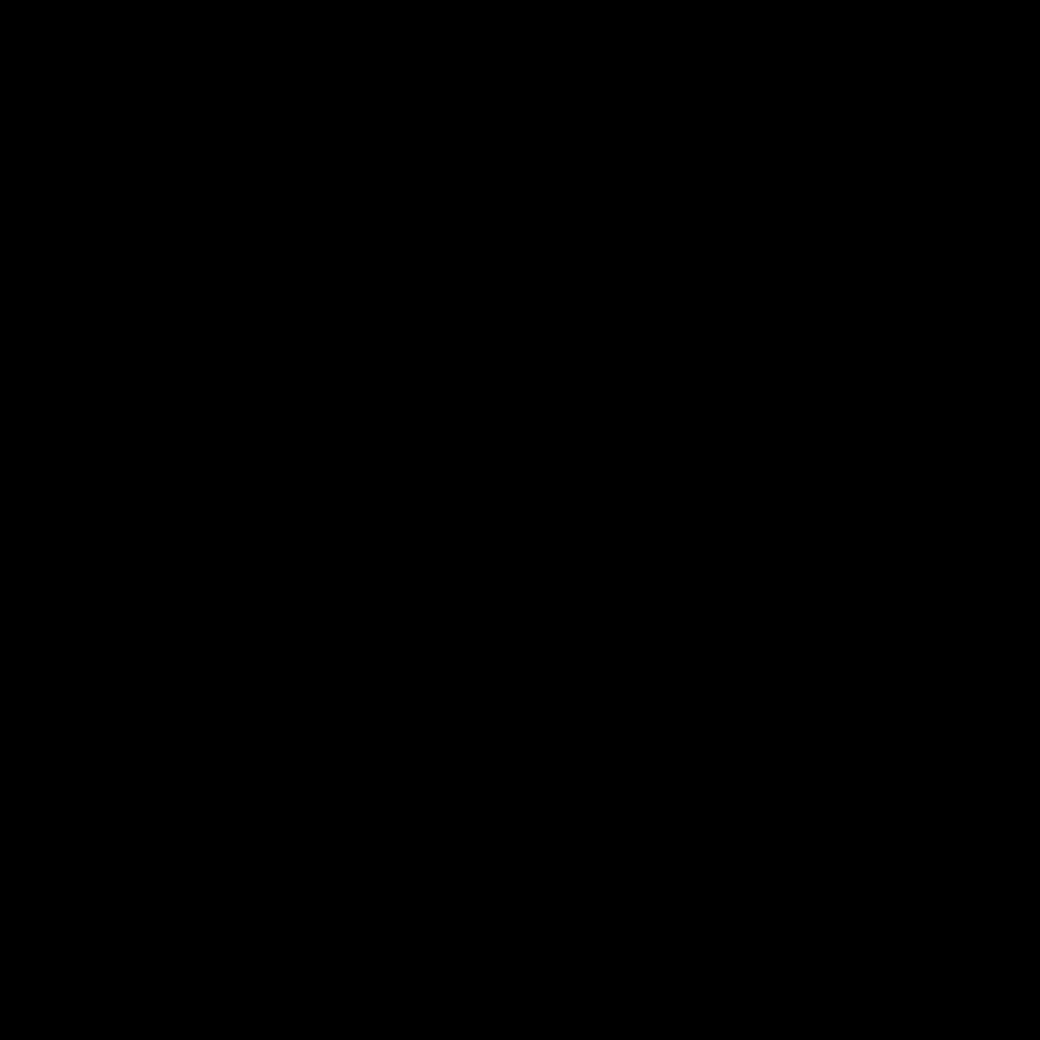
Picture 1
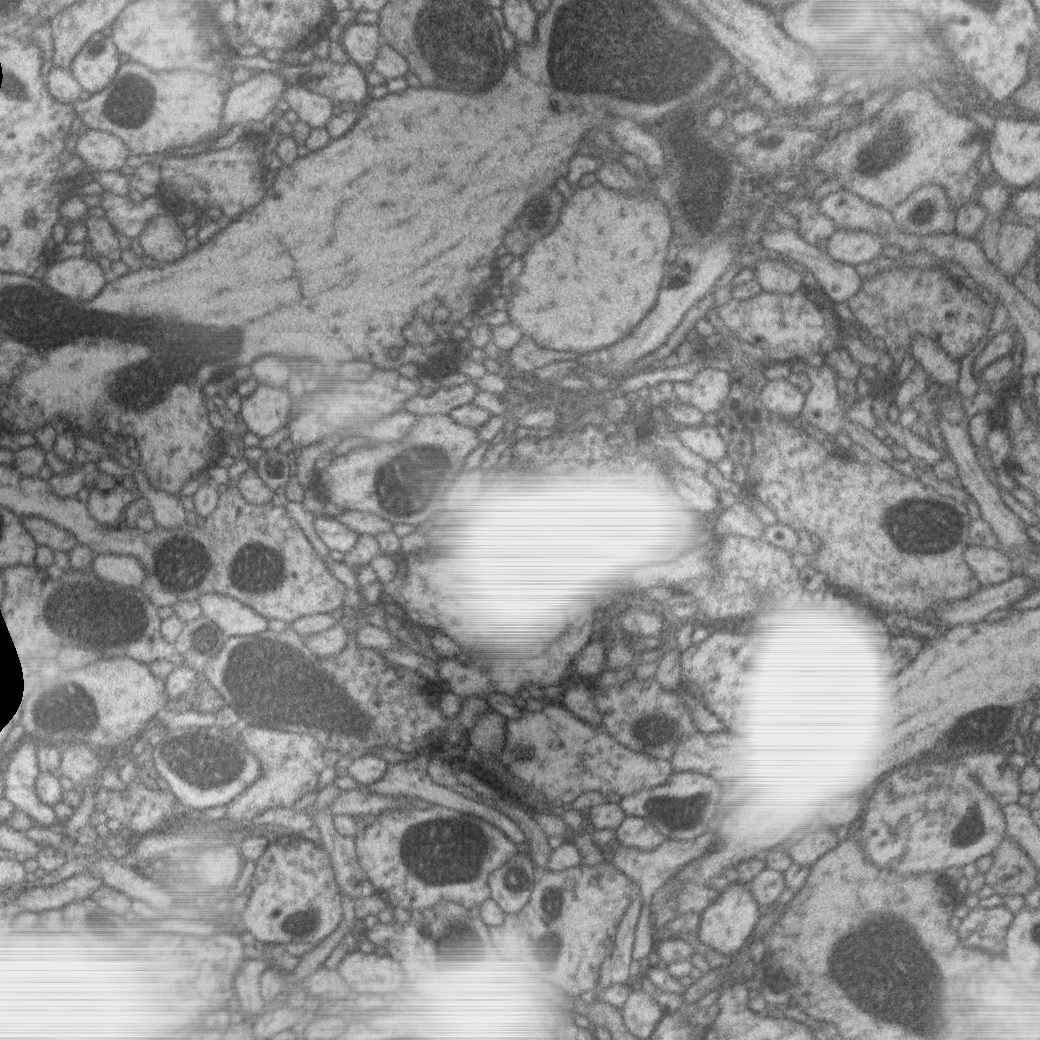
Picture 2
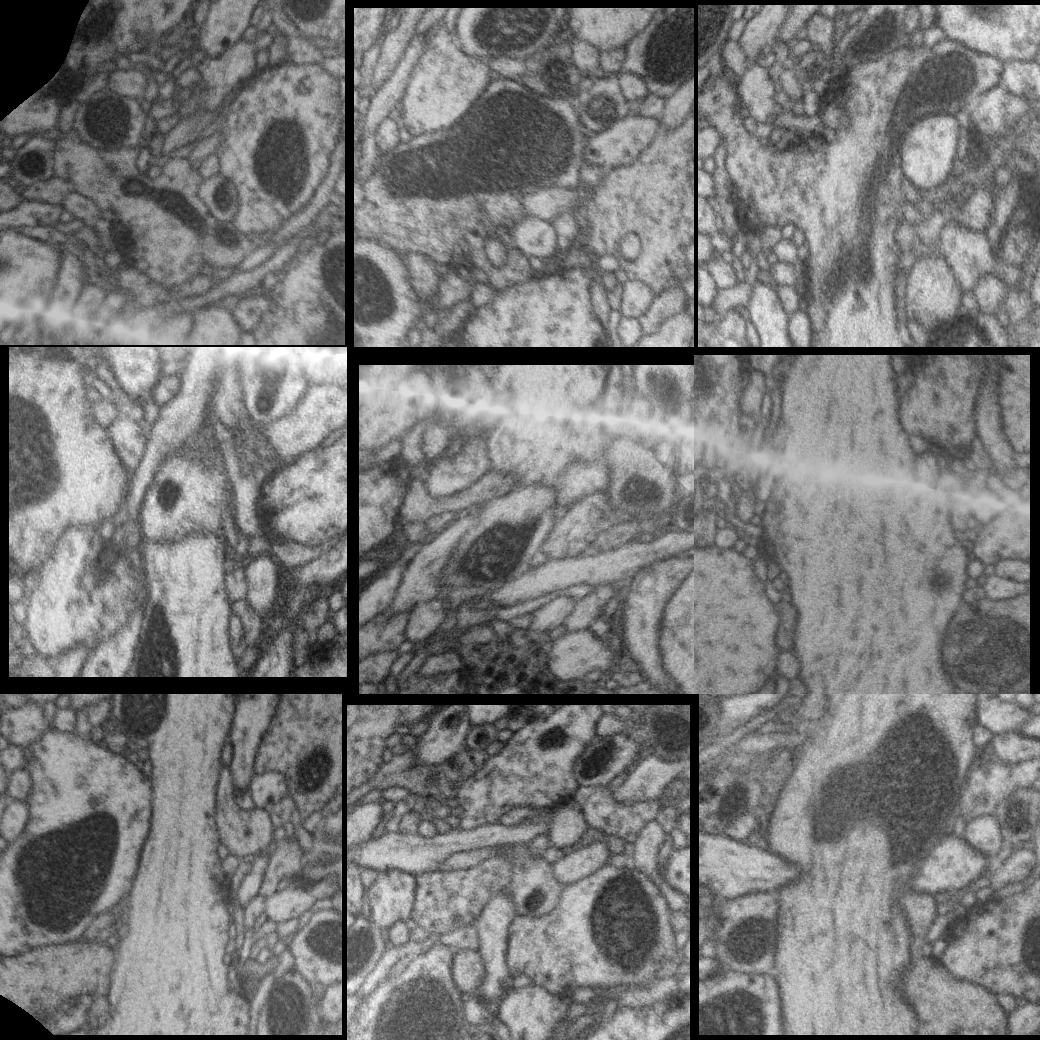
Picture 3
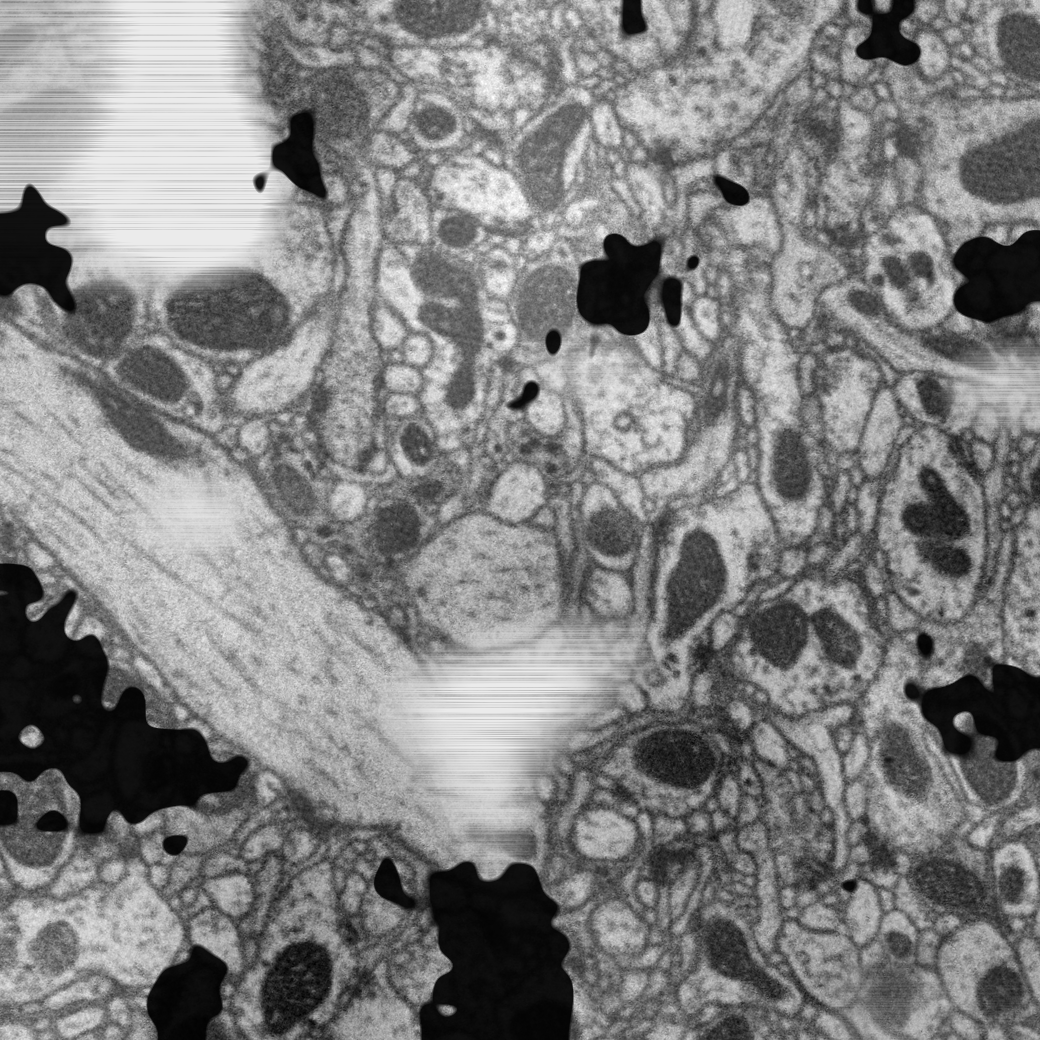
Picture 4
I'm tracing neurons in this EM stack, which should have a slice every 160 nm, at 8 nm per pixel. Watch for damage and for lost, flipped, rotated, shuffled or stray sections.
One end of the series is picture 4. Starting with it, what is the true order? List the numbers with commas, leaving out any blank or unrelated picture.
4, 3, 2

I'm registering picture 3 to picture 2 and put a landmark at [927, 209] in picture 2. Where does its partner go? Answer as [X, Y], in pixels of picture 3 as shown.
[543, 913]

